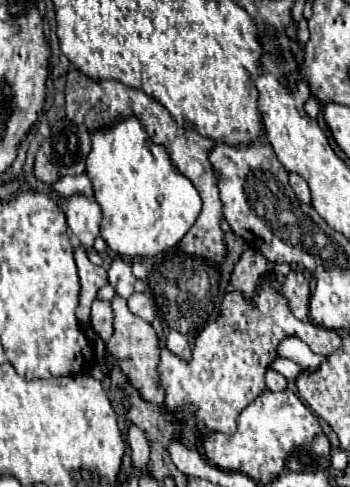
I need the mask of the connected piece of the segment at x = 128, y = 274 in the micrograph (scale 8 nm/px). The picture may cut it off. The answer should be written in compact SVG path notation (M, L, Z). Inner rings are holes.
M114 259L108 269L108 283L116 289L120 297L128 299L134 293L134 283L136 283L130 263L126 263L124 259Z

